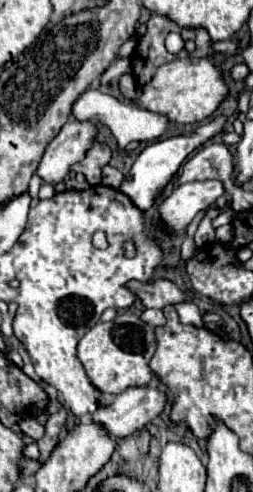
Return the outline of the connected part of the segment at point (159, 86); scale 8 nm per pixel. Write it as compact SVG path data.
M188 57L158 67L156 75L142 89L136 103L148 111L168 115L172 123L200 123L210 117L226 97L228 85L222 71L208 57Z

